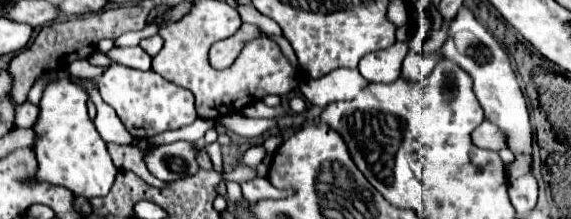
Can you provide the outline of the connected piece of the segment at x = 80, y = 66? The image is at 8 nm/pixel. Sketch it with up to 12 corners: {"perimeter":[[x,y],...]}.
{"perimeter":[[75,61],[67,67],[73,77],[93,79],[103,67],[93,67],[89,61]]}

